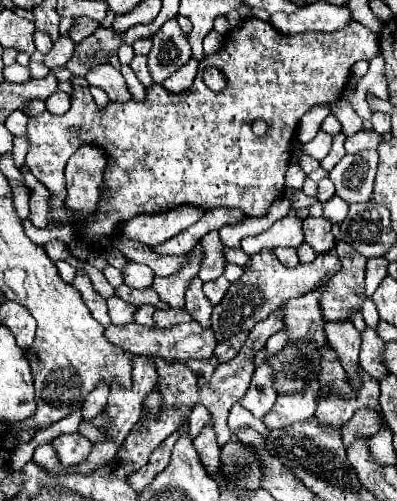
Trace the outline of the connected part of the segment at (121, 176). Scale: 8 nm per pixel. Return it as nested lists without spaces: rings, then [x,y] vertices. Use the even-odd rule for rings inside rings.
[[[250,17],[250,19],[242,21],[242,25],[238,25],[236,29],[228,31],[226,41],[224,41],[224,45],[222,45],[222,49],[220,49],[218,53],[214,53],[214,55],[210,55],[210,57],[204,57],[204,59],[200,61],[198,77],[196,77],[196,81],[194,81],[194,85],[190,87],[188,93],[178,93],[178,95],[174,95],[174,93],[166,91],[162,85],[154,83],[152,87],[146,89],[146,99],[140,101],[140,103],[138,103],[138,101],[110,103],[106,109],[98,109],[98,107],[94,105],[92,95],[90,95],[90,85],[88,85],[88,81],[86,81],[84,77],[72,79],[70,83],[74,85],[74,93],[72,93],[72,97],[70,97],[70,99],[72,99],[72,107],[70,107],[68,113],[64,113],[64,115],[52,115],[52,113],[44,111],[44,113],[40,113],[40,115],[32,115],[32,117],[30,117],[30,121],[28,121],[28,153],[26,153],[26,165],[28,165],[30,173],[32,173],[40,183],[44,183],[44,185],[48,187],[48,191],[52,193],[52,217],[56,217],[56,221],[66,221],[66,217],[70,217],[70,211],[64,209],[64,203],[62,203],[62,201],[64,201],[64,193],[66,193],[66,189],[64,189],[66,161],[70,159],[70,155],[72,155],[80,145],[86,145],[86,143],[98,145],[98,147],[102,147],[102,149],[106,151],[106,155],[110,157],[110,159],[108,159],[108,165],[106,165],[106,169],[104,169],[104,185],[108,187],[108,189],[106,189],[106,191],[108,191],[108,197],[104,197],[104,193],[100,195],[100,207],[98,207],[98,211],[96,211],[92,217],[88,217],[88,219],[84,219],[84,221],[70,221],[70,223],[74,223],[74,225],[78,227],[82,241],[87,243],[90,249],[97,248],[96,241],[98,241],[100,235],[108,235],[108,237],[114,235],[116,229],[118,229],[122,223],[130,221],[134,215],[140,215],[140,213],[156,213],[156,211],[164,211],[164,209],[170,209],[170,207],[176,207],[176,205],[196,205],[196,207],[202,207],[202,209],[238,207],[238,209],[242,209],[246,215],[258,217],[258,215],[264,215],[264,213],[268,211],[268,207],[272,205],[272,201],[278,199],[278,197],[282,197],[282,193],[284,193],[284,175],[286,175],[286,169],[288,169],[288,165],[290,165],[290,157],[292,157],[292,151],[294,151],[296,127],[298,127],[302,115],[304,115],[308,109],[316,107],[316,105],[336,103],[336,101],[340,99],[342,91],[344,91],[344,85],[348,83],[352,65],[354,65],[356,61],[362,61],[362,59],[364,59],[364,61],[370,61],[372,57],[376,57],[378,51],[380,51],[380,47],[378,47],[378,37],[376,37],[372,31],[368,31],[364,25],[356,23],[356,21],[350,21],[344,29],[340,29],[340,31],[336,31],[336,33],[284,35],[284,33],[280,33],[278,29],[274,29],[272,23],[262,21],[262,19],[256,19],[256,17]],[[208,67],[220,69],[220,71],[224,73],[224,77],[226,77],[226,87],[224,87],[222,91],[218,91],[218,93],[210,91],[210,89],[206,87],[204,79],[202,79],[202,75],[204,75],[204,71],[206,71]],[[254,119],[264,119],[264,121],[270,125],[270,129],[268,129],[268,133],[266,133],[264,137],[256,137],[256,135],[252,133],[252,127],[250,127],[250,125],[252,125]]]

